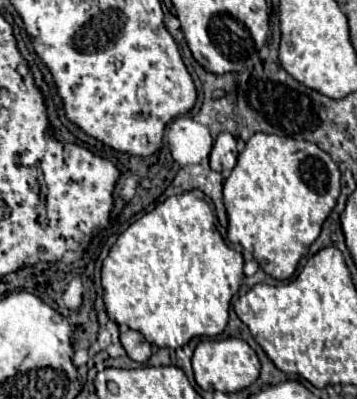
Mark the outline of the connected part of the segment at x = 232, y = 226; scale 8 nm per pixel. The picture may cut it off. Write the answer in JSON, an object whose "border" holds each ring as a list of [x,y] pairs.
{"border":[[[256,133],[254,137],[248,139],[246,149],[238,155],[236,167],[224,181],[223,199],[228,213],[226,237],[230,243],[242,245],[246,251],[250,251],[258,261],[258,265],[270,277],[286,281],[292,277],[300,259],[308,253],[310,245],[320,235],[322,223],[334,209],[338,195],[340,195],[340,169],[326,151],[308,141]]]}

